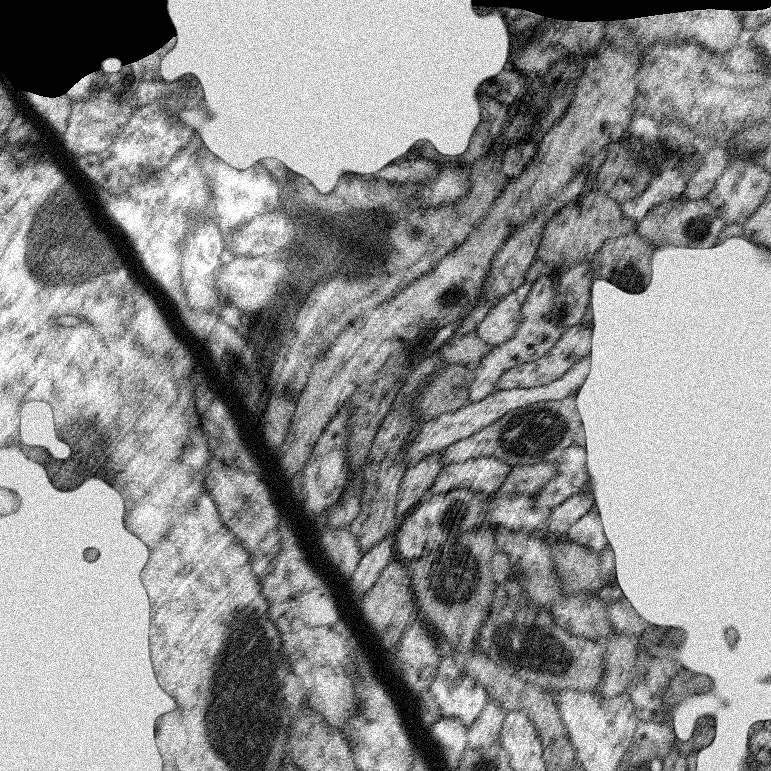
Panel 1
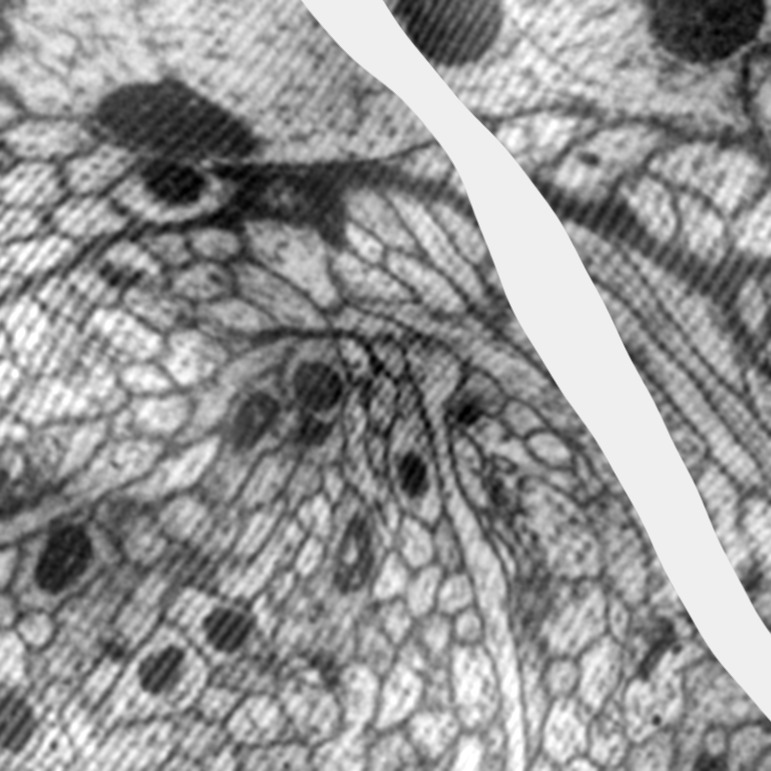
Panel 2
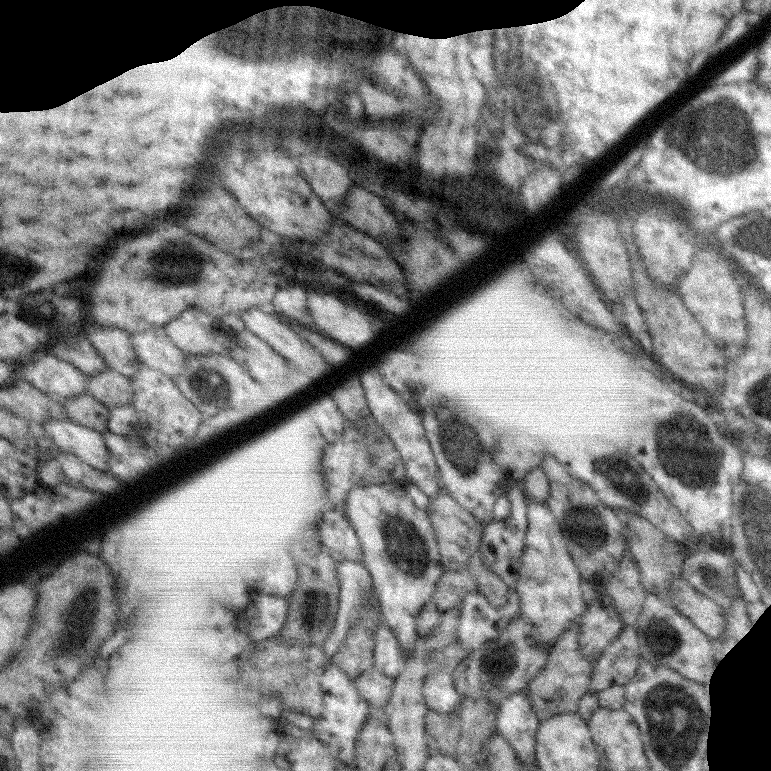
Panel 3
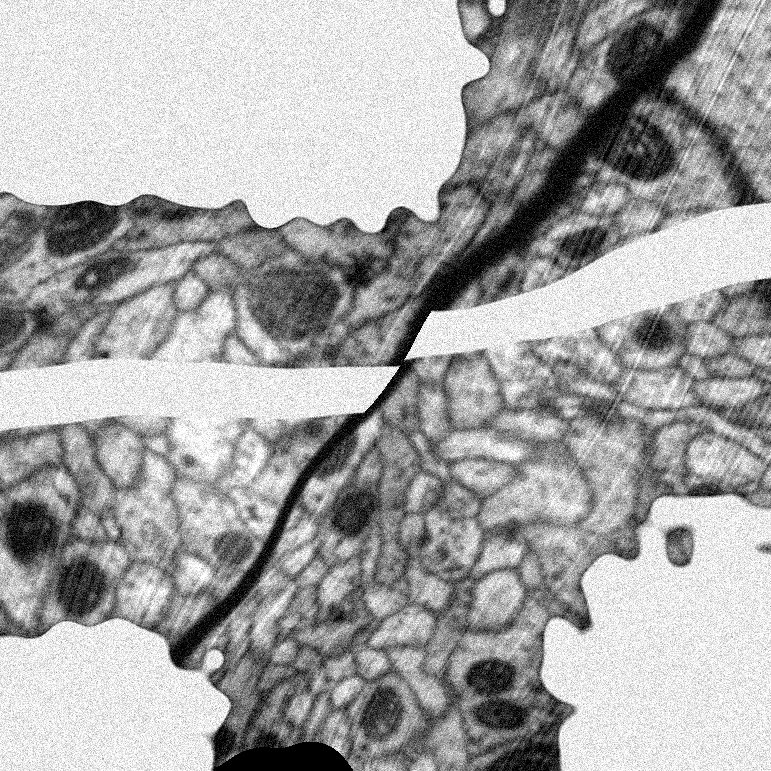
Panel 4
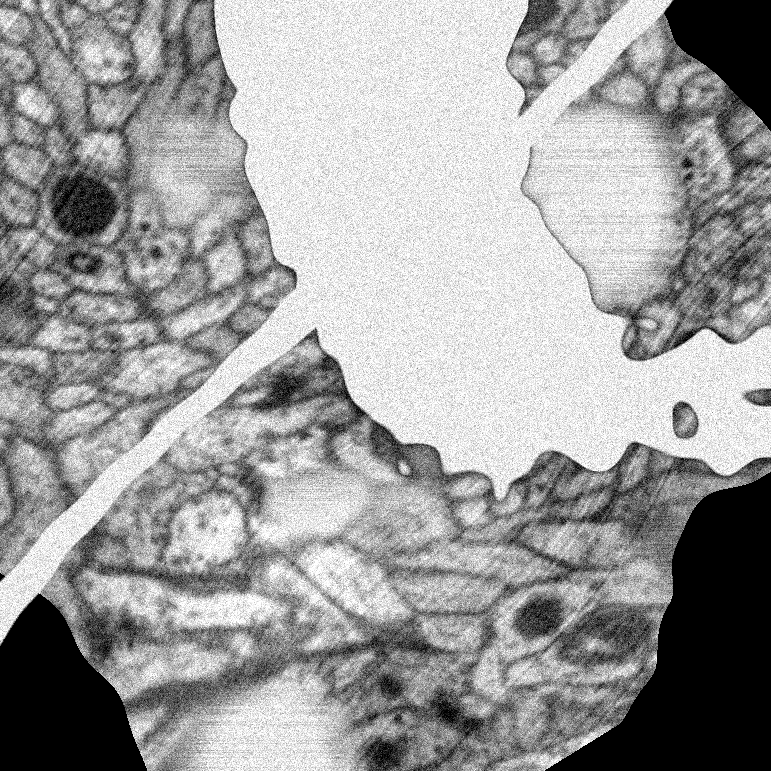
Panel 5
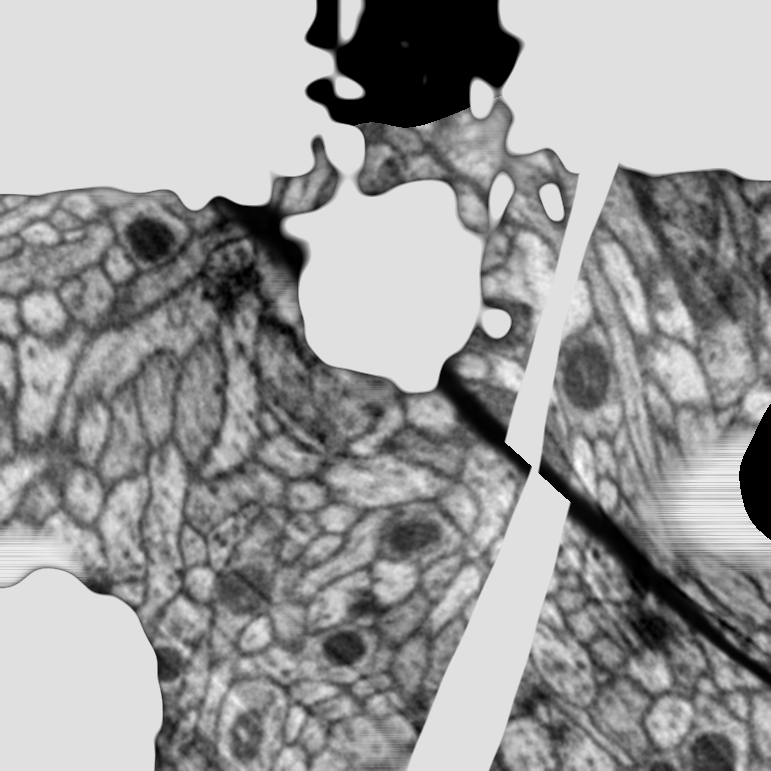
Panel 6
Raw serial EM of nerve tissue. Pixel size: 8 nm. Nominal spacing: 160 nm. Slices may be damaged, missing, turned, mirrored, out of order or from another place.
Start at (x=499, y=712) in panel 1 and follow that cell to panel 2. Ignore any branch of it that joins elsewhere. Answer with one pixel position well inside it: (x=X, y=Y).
(x=145, y=379)

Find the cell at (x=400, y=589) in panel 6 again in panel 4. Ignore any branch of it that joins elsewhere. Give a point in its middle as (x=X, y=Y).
(x=340, y=582)

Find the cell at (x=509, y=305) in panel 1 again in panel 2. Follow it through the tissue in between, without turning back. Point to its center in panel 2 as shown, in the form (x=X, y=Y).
(x=547, y=447)

